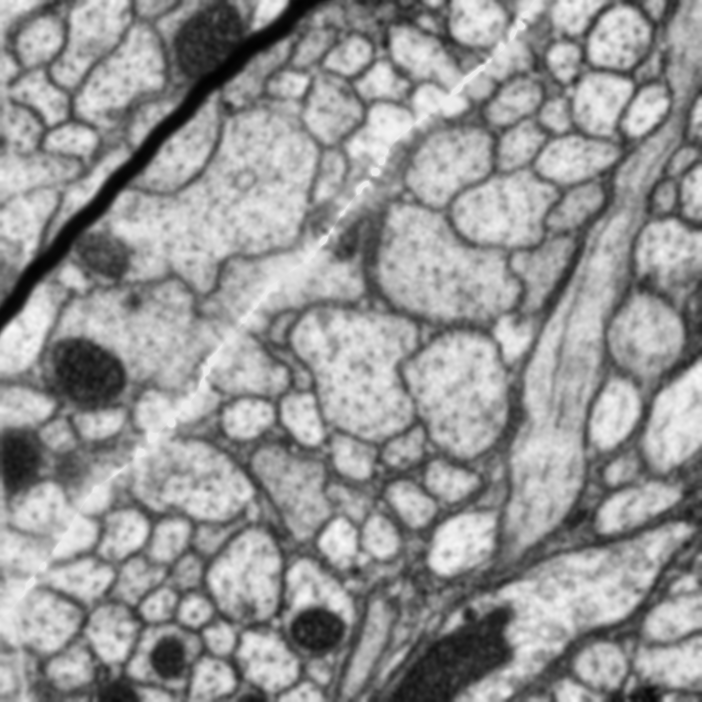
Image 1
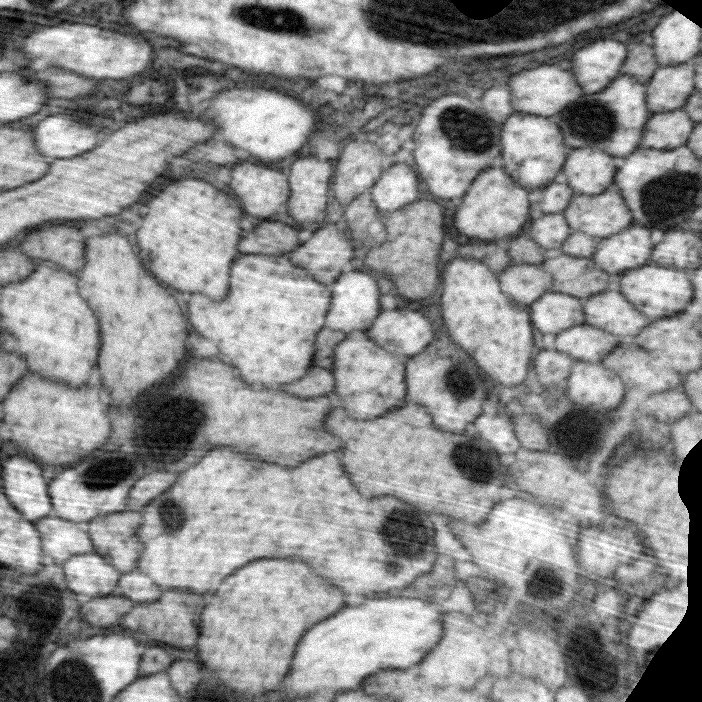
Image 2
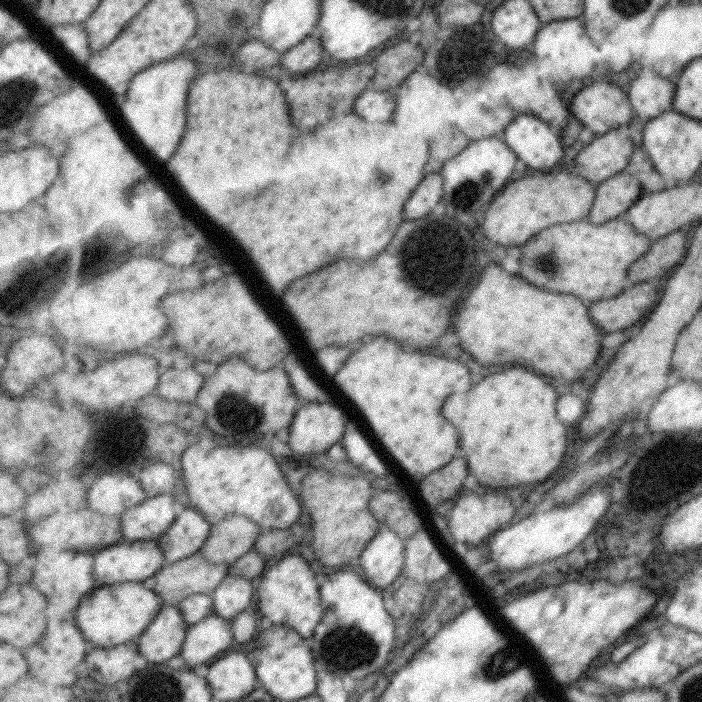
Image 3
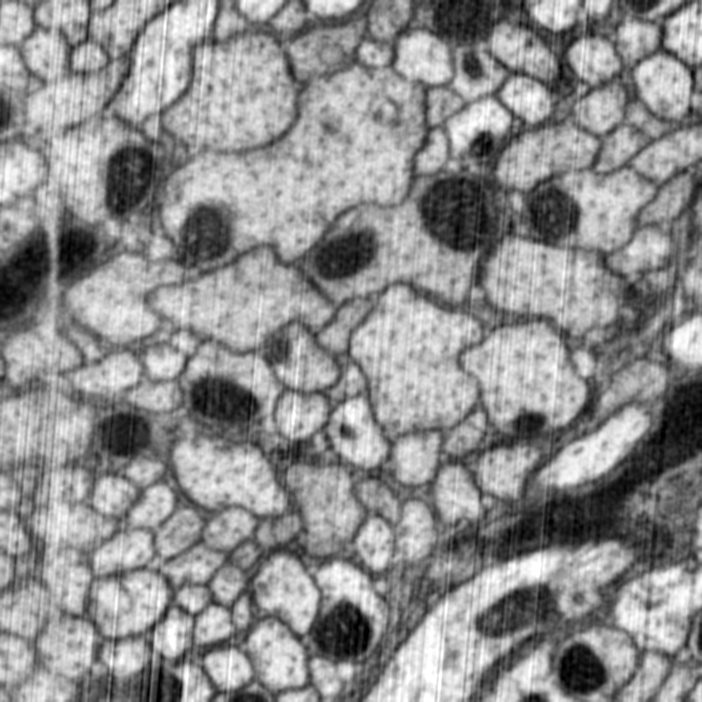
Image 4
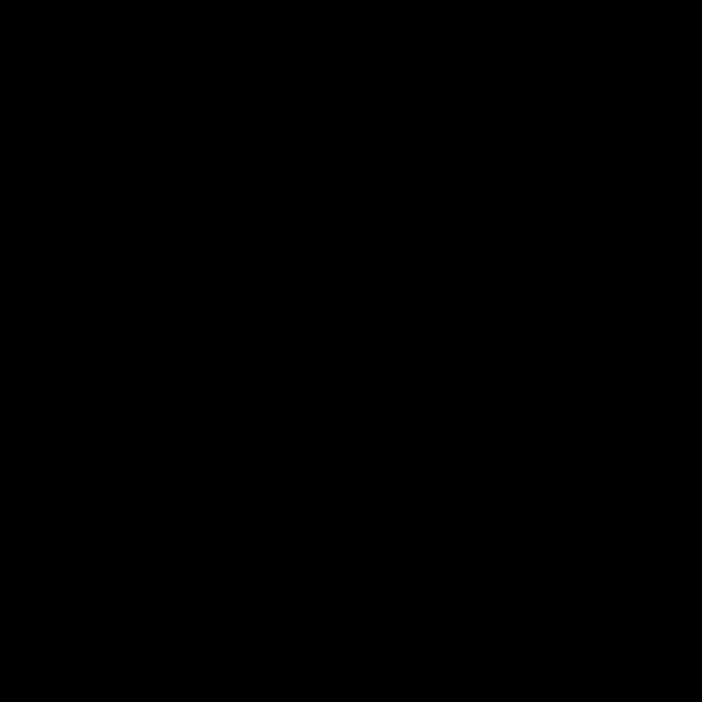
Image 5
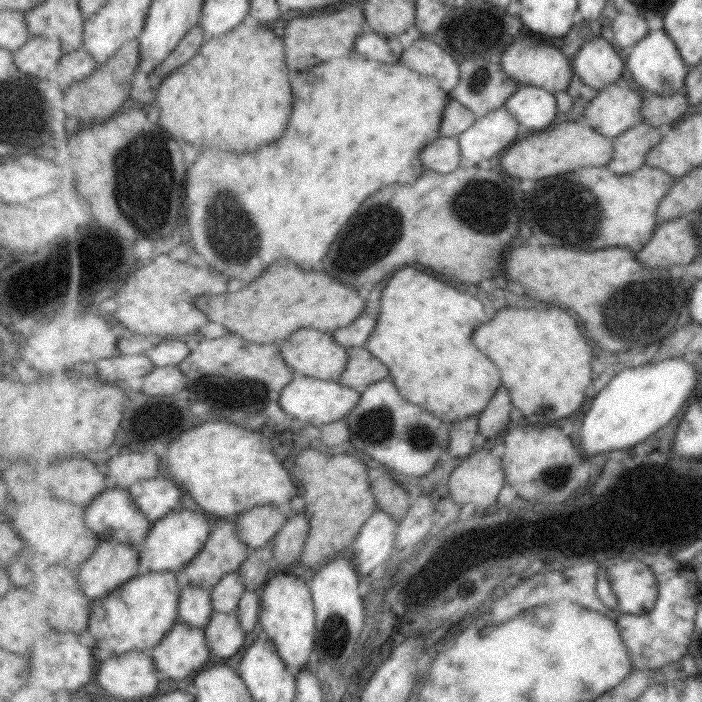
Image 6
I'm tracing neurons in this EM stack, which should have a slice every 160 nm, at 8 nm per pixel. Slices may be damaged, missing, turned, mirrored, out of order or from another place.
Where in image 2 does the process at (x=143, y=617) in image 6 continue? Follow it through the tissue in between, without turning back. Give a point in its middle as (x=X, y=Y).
(x=657, y=291)

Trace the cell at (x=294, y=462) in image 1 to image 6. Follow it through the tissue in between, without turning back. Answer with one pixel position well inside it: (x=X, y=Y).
(x=339, y=496)

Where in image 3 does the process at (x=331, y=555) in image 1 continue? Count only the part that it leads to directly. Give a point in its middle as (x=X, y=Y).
(x=386, y=557)

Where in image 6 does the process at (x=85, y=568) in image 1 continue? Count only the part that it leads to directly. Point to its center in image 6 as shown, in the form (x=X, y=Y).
(x=113, y=565)

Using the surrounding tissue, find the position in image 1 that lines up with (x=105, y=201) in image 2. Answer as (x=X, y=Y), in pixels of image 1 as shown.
(x=550, y=345)

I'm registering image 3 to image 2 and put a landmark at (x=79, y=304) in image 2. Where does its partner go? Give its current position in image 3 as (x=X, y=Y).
(x=557, y=289)

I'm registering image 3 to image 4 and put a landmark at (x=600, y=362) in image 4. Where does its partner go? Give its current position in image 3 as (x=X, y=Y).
(x=593, y=412)

